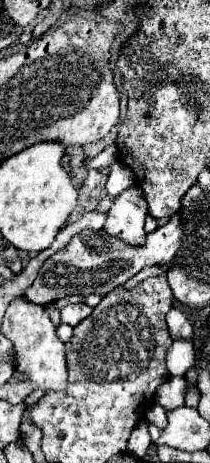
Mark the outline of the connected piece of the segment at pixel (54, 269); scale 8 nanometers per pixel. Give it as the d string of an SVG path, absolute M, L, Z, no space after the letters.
M180 212L172 214L170 220L164 226L160 226L156 232L150 232L146 238L146 246L140 246L140 248L128 246L126 242L122 242L106 232L84 230L84 232L72 236L72 240L62 250L58 250L50 260L44 262L44 266L38 272L38 278L22 294L22 298L26 298L32 304L46 306L52 300L72 296L72 294L106 296L116 286L124 284L130 276L138 274L144 266L168 264L180 250L182 238L184 238L184 224L182 224Z

